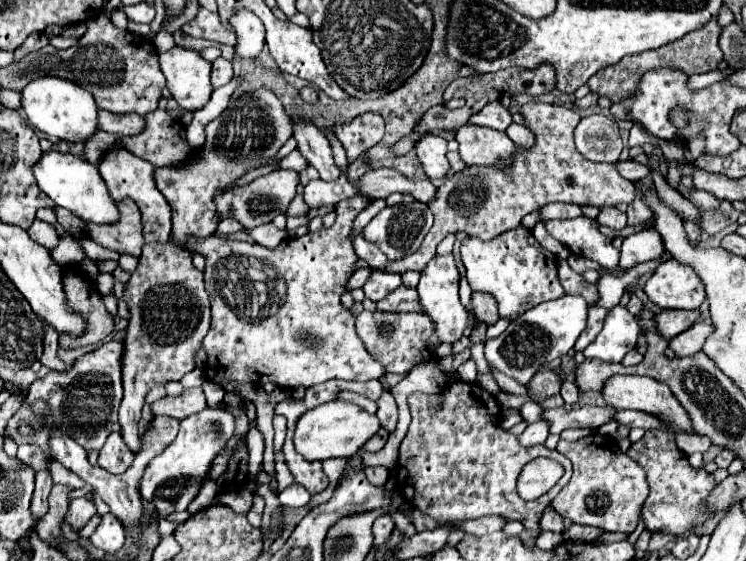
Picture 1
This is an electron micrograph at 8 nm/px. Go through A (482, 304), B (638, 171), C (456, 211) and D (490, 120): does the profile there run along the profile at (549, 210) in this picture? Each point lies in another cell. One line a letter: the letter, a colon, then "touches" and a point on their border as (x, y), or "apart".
A: apart
B: apart
C: touches (561, 202)
D: apart

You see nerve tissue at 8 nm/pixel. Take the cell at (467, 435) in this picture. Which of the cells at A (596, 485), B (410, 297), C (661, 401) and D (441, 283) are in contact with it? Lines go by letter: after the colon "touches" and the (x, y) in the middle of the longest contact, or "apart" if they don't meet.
A: touches (571, 475)
B: apart
C: apart
D: apart

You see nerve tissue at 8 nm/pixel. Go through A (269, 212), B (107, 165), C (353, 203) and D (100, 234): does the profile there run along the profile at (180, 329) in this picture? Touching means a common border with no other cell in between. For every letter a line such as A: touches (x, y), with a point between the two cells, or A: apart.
A: apart
B: touches (158, 242)
C: touches (209, 308)
D: touches (141, 250)

